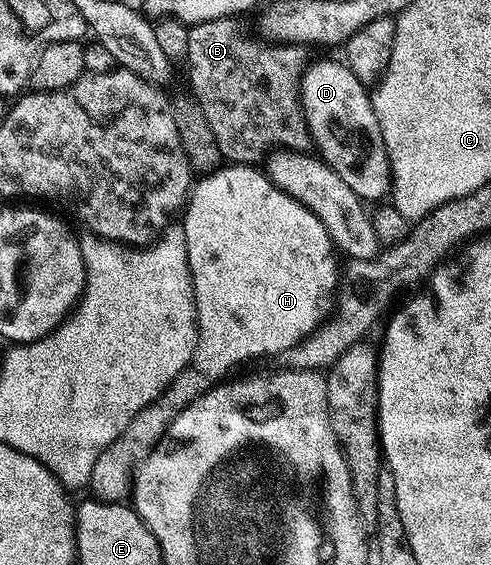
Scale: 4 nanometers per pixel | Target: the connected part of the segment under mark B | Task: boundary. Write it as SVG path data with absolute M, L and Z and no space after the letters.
M220 18L219 20L207 20L200 22L194 26L189 26L189 35L187 36L187 54L184 61L189 64L189 86L193 89L193 98L196 109L203 112L203 116L207 120L207 124L211 124L211 133L215 135L215 144L219 144L219 152L222 159L229 164L257 164L266 157L267 151L270 149L269 142L277 142L278 147L288 150L308 151L311 146L309 129L305 123L305 114L301 110L301 97L299 95L299 85L301 83L301 75L307 64L307 57L300 45L297 44L270 44L265 40L256 40L247 38L243 31L236 26L233 18Z

